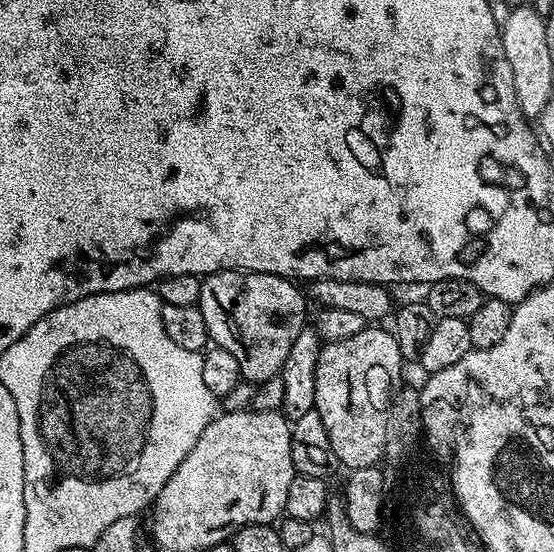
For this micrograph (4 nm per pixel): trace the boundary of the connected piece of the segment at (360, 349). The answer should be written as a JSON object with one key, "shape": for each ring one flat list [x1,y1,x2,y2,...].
{"shape":[[366,328,358,332,358,336,350,336,350,340,324,342,321,345,318,364,314,368,314,404,318,416,322,416,322,424,326,424,326,436,330,436,334,456,338,456,341,467,348,466,349,471,370,468,383,459,389,407,394,395,392,385,400,378,400,366,402,367,402,359,398,340,388,328,384,330]]}

